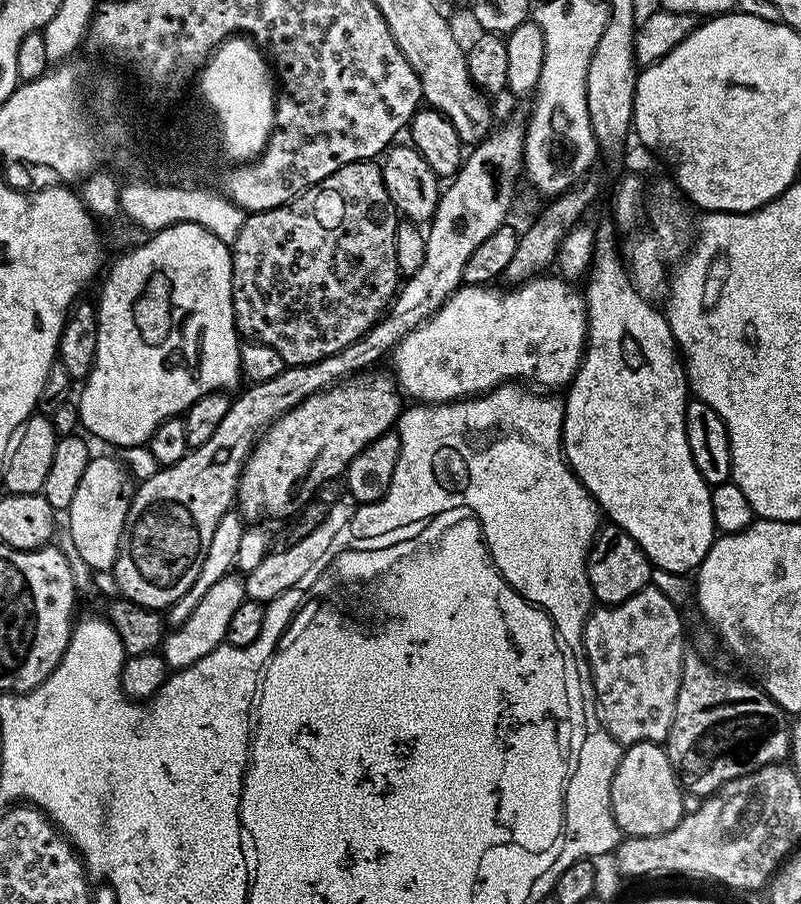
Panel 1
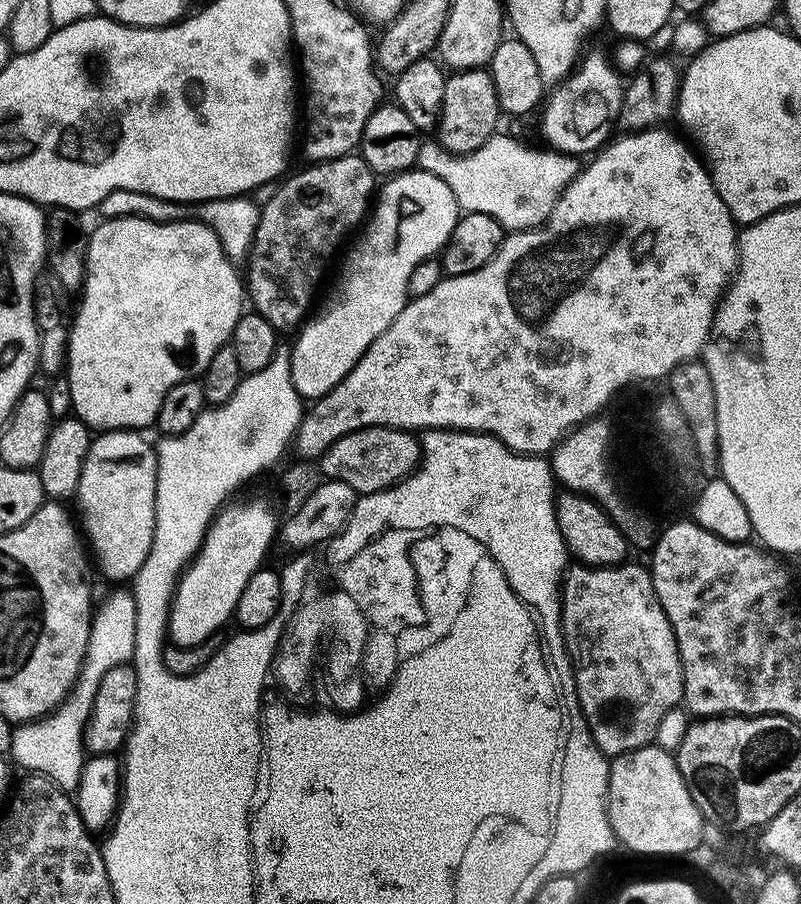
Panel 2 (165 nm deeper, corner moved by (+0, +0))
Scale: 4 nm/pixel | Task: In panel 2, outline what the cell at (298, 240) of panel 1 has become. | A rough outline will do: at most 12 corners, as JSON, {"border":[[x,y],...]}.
{"border":[[359,154],[263,201],[247,299],[299,329],[378,188]]}

